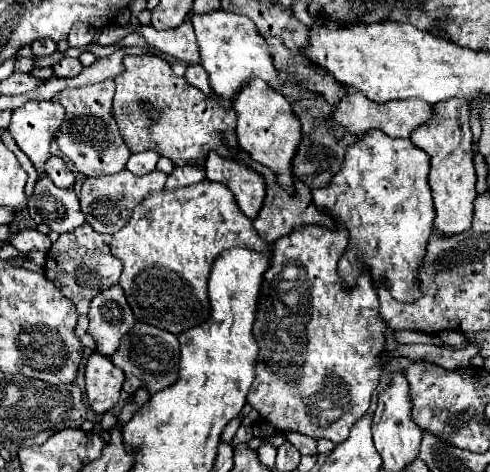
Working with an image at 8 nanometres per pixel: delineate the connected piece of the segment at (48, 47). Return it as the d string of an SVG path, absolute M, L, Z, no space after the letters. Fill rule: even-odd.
M40 40L40 42L32 44L32 50L34 50L34 56L36 56L36 58L50 56L50 54L56 52L56 42L44 42L44 40Z

